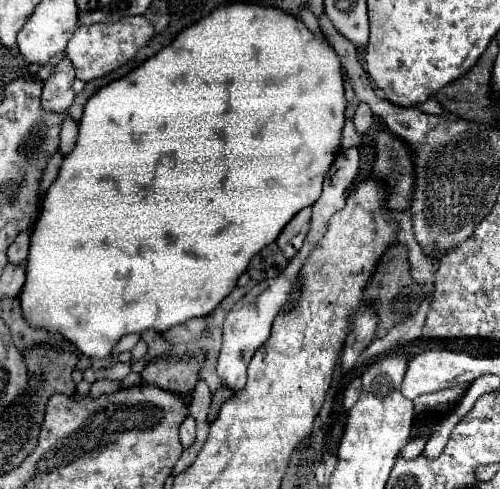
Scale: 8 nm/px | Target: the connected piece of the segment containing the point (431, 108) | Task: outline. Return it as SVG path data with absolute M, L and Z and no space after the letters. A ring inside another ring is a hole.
M428 98L426 102L422 102L422 104L418 104L416 108L420 108L420 110L424 110L426 114L432 114L432 116L442 116L444 114L444 110L442 110L442 106L434 100L434 98Z

